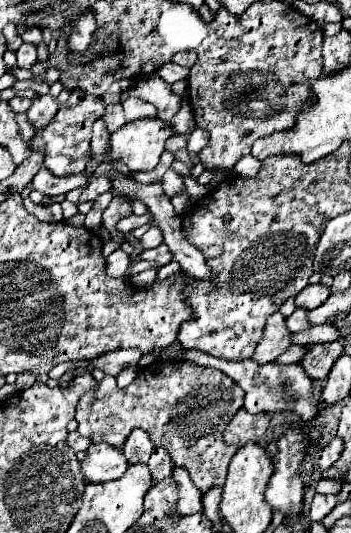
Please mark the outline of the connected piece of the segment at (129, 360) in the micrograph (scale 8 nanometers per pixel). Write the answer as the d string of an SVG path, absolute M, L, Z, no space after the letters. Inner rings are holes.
M128 348L128 350L116 350L116 352L106 352L94 360L88 362L88 370L104 370L104 374L108 376L118 376L120 370L124 370L126 366L136 366L140 360L142 352L136 348Z

